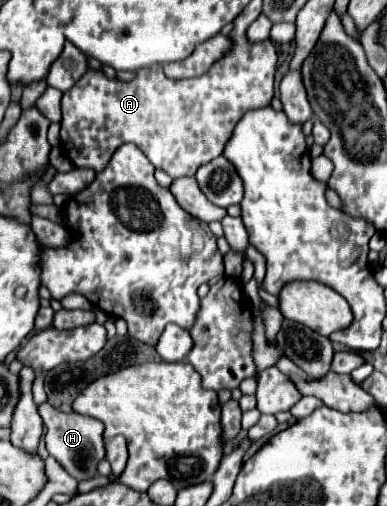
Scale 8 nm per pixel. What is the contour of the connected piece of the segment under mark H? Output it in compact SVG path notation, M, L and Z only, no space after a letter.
M49 401L41 403L39 415L47 427L45 443L49 455L53 455L63 469L75 477L77 481L91 479L97 475L97 463L105 457L105 443L103 443L103 423L93 417L83 417L79 413L61 413L49 405Z

